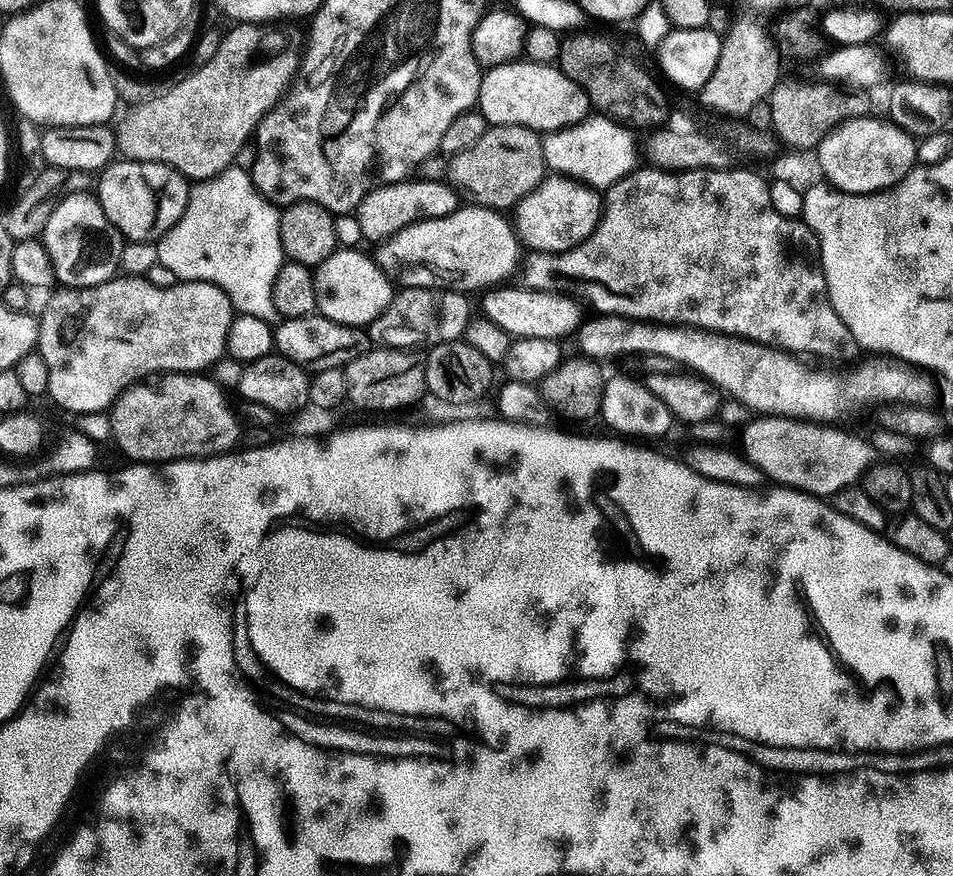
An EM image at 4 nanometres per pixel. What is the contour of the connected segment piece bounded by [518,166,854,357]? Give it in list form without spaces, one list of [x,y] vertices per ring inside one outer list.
[[[651,166],[637,167],[629,176],[624,176],[618,182],[611,184],[603,193],[598,226],[581,244],[565,252],[529,251],[519,265],[518,276],[524,279],[521,280],[523,287],[539,292],[563,292],[573,298],[579,298],[585,305],[593,304],[597,313],[606,316],[629,316],[632,320],[725,332],[728,336],[742,336],[745,340],[768,344],[771,348],[783,348],[785,352],[803,354],[805,357],[844,356],[854,348],[854,341],[850,330],[846,330],[842,318],[838,318],[828,297],[826,278],[820,265],[820,242],[803,219],[783,216],[778,214],[778,210],[774,210],[774,206],[770,206],[768,186],[769,181],[763,180],[758,173],[747,172],[746,169],[735,166],[727,170],[699,168],[685,172],[663,172],[661,168]]]

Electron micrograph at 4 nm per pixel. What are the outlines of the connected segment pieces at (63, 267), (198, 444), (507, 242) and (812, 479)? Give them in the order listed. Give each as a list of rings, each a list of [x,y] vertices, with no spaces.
[[[86,191],[75,192],[56,202],[52,207],[52,213],[44,219],[42,243],[46,254],[50,254],[50,262],[54,266],[57,281],[66,288],[85,288],[98,286],[120,272],[120,259],[126,241],[110,222],[110,218],[106,218],[99,200],[91,191]]]
[[[168,374],[155,388],[152,382],[137,382],[112,403],[107,413],[111,430],[111,443],[116,443],[132,462],[167,464],[169,460],[194,460],[217,454],[227,454],[240,440],[241,421],[224,401],[225,389],[218,387],[208,374]]]
[[[468,204],[453,210],[442,218],[419,220],[394,234],[389,240],[375,245],[374,259],[385,274],[405,288],[450,288],[453,292],[479,293],[499,285],[508,275],[517,271],[522,260],[522,245],[513,225],[503,211],[482,208],[479,204]]]
[[[757,415],[743,425],[744,448],[742,454],[754,466],[764,471],[769,481],[785,488],[797,488],[800,492],[809,492],[811,496],[830,498],[838,490],[853,487],[863,477],[866,469],[874,463],[872,445],[867,439],[855,436],[852,432],[843,432],[843,427],[822,424],[810,420],[793,420],[791,416]]]

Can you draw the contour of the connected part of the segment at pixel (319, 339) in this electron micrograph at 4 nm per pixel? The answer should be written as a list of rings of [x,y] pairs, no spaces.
[[[319,314],[302,318],[281,319],[274,328],[274,348],[309,373],[331,368],[343,368],[354,358],[358,358],[370,347],[368,333],[364,328],[355,328],[342,322],[334,322]]]

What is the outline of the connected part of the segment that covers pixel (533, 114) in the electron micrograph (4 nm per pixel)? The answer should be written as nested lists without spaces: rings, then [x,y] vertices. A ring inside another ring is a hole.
[[[521,58],[510,64],[487,69],[480,77],[478,111],[487,118],[489,125],[517,124],[547,134],[577,124],[589,115],[588,95],[558,66],[535,64]]]

